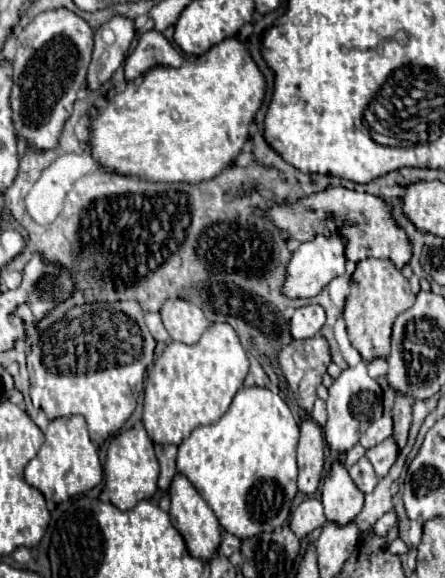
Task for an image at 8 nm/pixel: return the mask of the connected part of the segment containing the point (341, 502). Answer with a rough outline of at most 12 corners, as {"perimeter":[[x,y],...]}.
{"perimeter":[[342,461],[324,479],[326,519],[338,525],[354,521],[364,493]]}

